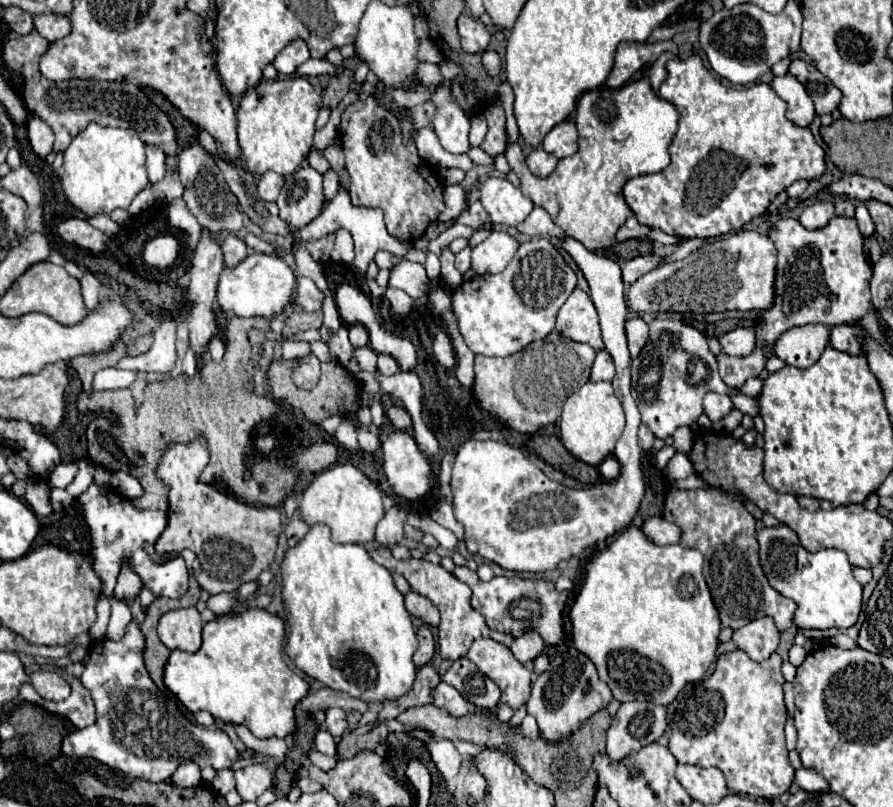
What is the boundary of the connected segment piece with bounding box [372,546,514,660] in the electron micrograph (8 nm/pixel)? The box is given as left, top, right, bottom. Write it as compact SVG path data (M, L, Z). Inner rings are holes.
M386 546L376 548L374 554L372 554L372 558L374 558L378 564L386 566L388 570L394 570L394 572L402 574L402 576L408 580L408 584L412 586L414 592L418 592L418 594L430 598L430 600L434 602L434 606L438 606L440 616L442 616L440 626L438 626L438 648L440 648L442 658L458 660L458 658L466 656L466 652L470 650L472 642L474 642L476 638L482 638L482 636L488 636L488 638L492 638L492 640L496 640L496 642L502 642L502 644L506 644L506 646L510 646L510 644L514 642L514 638L512 638L510 634L500 634L500 632L494 632L494 630L490 630L490 628L486 626L484 616L482 616L480 612L476 612L476 610L470 606L470 588L468 588L464 582L460 582L454 574L446 572L440 564L430 564L430 562L420 560L420 558L396 560L396 558L392 558L392 554L390 554L390 550L388 550Z

